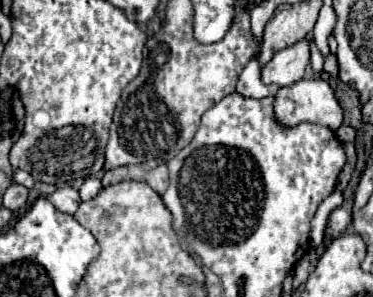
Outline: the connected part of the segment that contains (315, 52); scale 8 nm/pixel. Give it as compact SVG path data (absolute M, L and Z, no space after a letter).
M309 34L309 46L311 46L311 68L313 72L321 72L323 70L323 54L319 52L319 48L315 46L315 40L313 40L313 34Z

